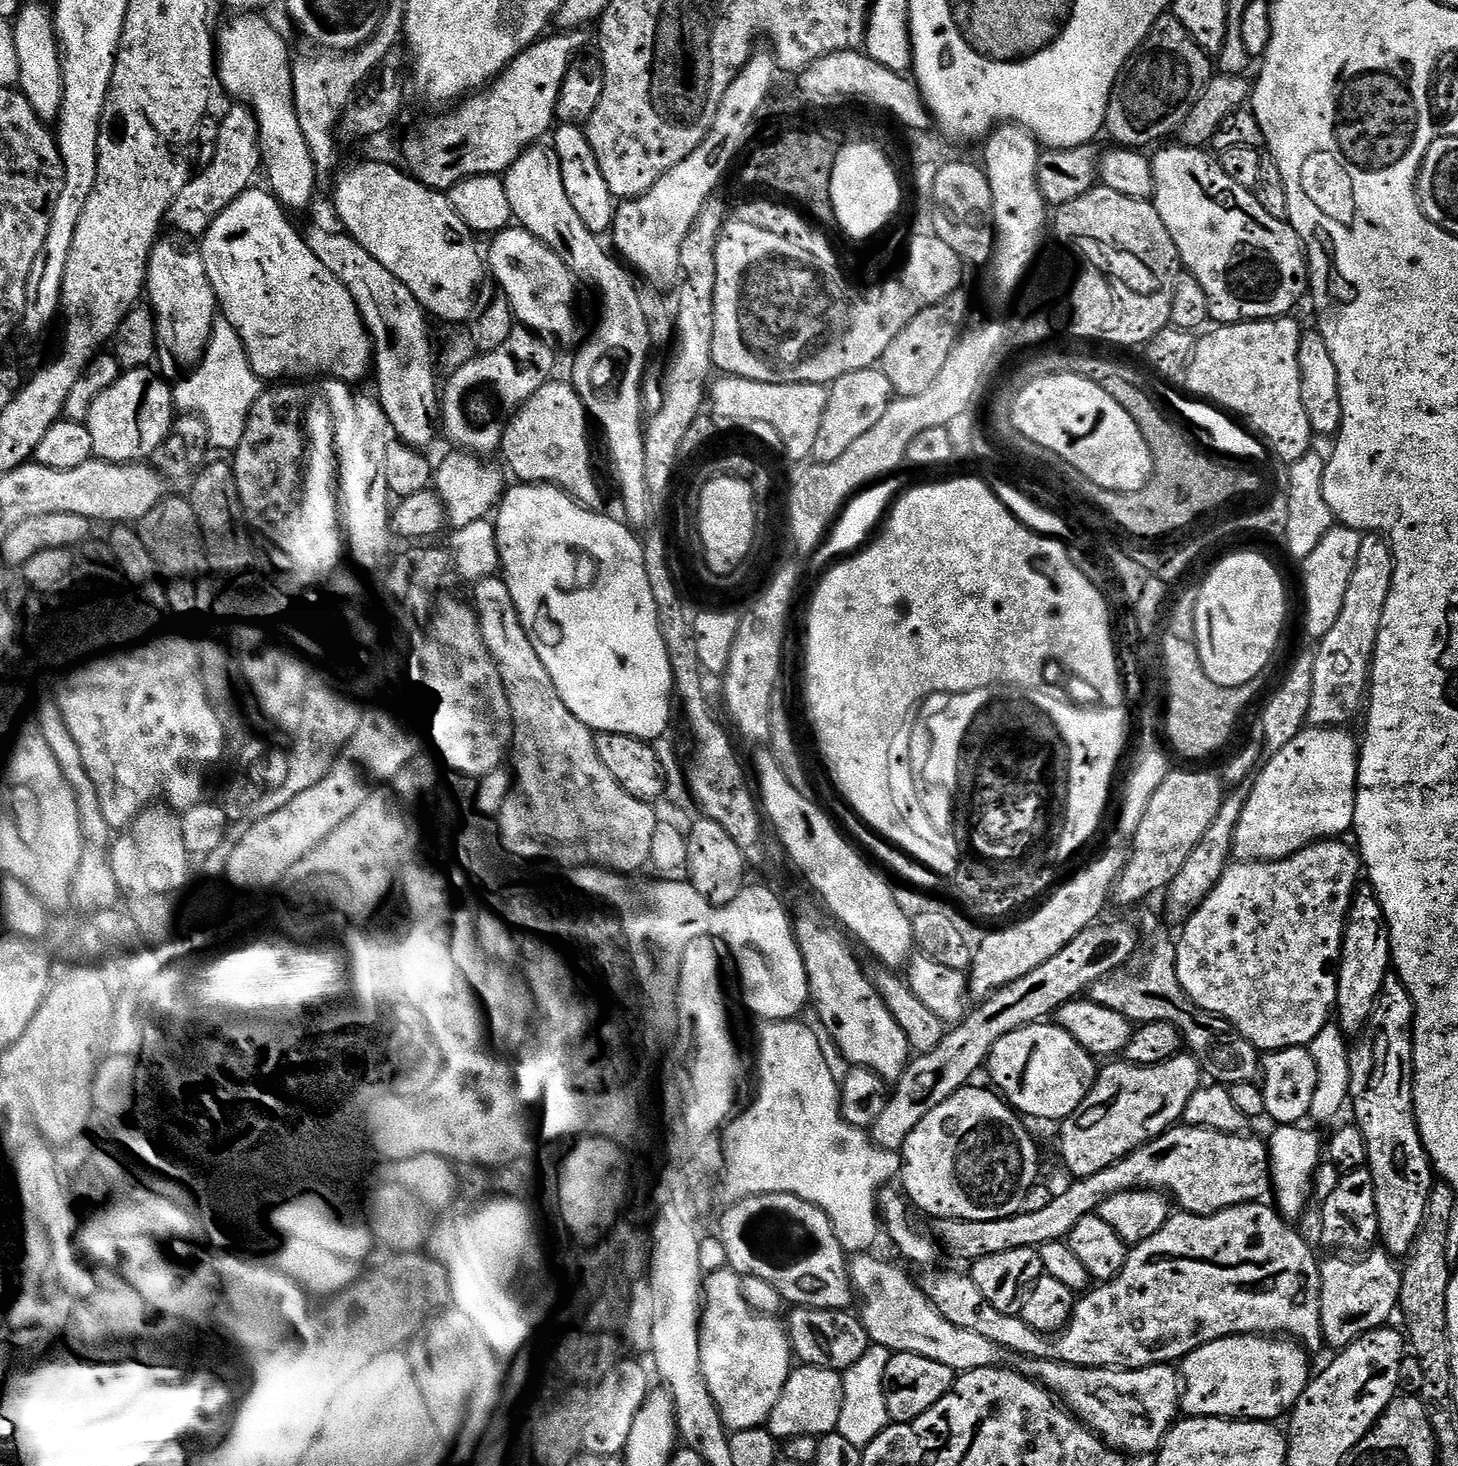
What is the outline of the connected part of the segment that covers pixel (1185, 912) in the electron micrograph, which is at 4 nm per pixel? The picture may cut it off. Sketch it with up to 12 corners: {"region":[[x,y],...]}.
{"region":[[1253,785],[1225,795],[1163,899],[1183,926],[1218,886]]}

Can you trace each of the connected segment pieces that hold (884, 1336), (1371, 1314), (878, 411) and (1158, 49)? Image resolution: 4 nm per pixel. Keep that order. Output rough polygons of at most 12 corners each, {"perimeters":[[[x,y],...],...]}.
{"perimeters":[[[898,1265],[850,1275],[873,1345],[963,1374],[998,1368],[998,1342],[954,1326]],[[1383,1250],[1320,1264],[1322,1334],[1350,1346],[1397,1311]],[[883,367],[828,388],[811,459],[834,462],[894,399]],[[1178,18],[1154,22],[1112,87],[1121,148],[1177,131],[1214,75]]]}

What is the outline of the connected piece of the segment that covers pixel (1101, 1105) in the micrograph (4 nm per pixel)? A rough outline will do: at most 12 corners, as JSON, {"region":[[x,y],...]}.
{"region":[[1191,1054],[1099,1069],[1063,1125],[1073,1177],[1177,1127],[1202,1086]]}

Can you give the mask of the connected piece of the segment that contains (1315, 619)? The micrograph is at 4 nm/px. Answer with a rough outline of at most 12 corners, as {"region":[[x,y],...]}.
{"region":[[1333,526],[1302,562],[1304,624],[1338,622],[1361,533]]}

